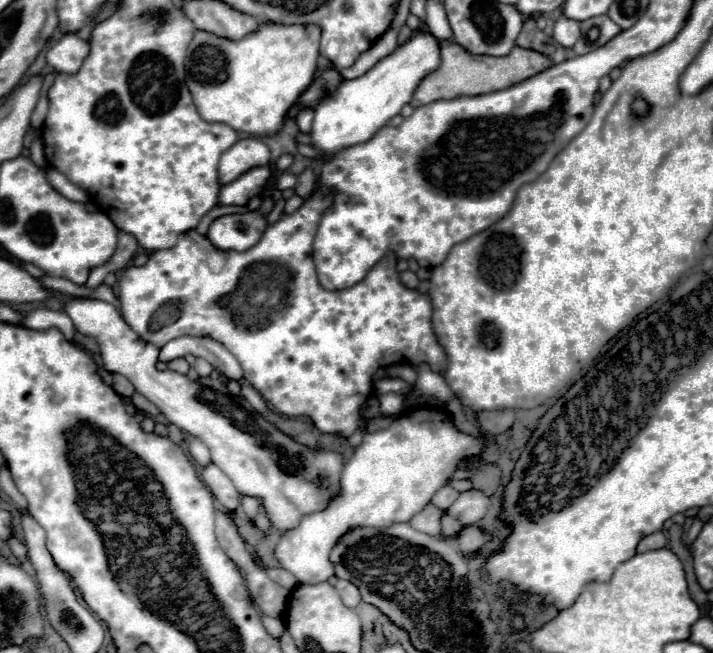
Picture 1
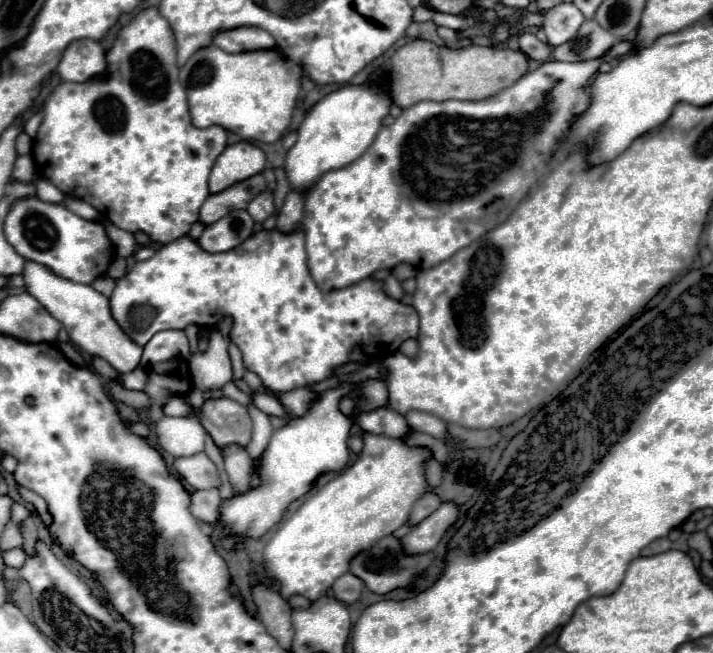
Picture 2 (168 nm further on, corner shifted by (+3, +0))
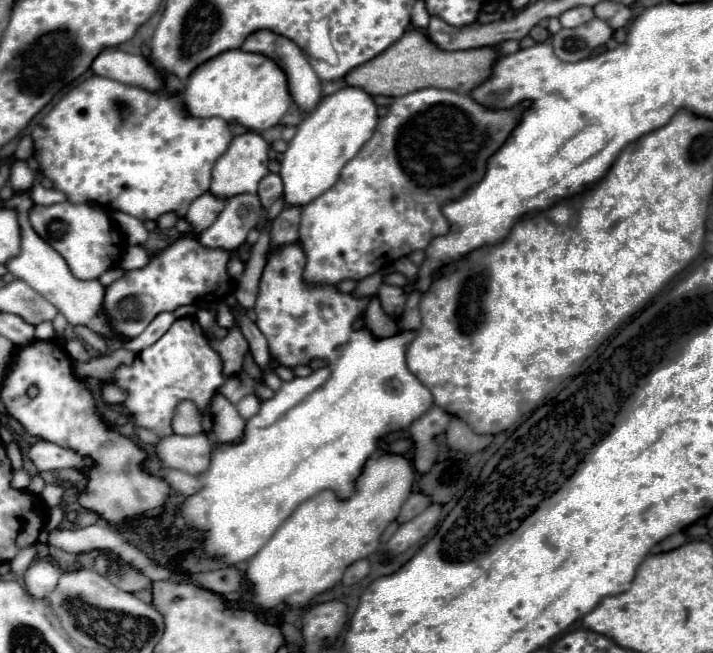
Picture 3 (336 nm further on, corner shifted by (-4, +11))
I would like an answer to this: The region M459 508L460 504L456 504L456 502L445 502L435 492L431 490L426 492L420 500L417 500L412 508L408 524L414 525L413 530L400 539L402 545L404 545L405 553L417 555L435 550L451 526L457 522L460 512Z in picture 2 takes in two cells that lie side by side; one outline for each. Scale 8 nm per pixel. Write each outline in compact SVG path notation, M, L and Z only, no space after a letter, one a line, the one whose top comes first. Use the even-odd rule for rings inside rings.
M429 490L425 495L422 496L422 498L420 498L420 500L417 500L417 502L414 504L408 524L420 524L422 520L425 520L425 518L428 518L428 516L433 515L433 512L436 512L437 508L441 507L443 501L444 500L442 500L439 495Z
M443 501L433 515L422 520L420 524L414 525L413 530L400 539L405 553L417 555L435 550L451 526L457 522L459 508L460 504L456 502Z

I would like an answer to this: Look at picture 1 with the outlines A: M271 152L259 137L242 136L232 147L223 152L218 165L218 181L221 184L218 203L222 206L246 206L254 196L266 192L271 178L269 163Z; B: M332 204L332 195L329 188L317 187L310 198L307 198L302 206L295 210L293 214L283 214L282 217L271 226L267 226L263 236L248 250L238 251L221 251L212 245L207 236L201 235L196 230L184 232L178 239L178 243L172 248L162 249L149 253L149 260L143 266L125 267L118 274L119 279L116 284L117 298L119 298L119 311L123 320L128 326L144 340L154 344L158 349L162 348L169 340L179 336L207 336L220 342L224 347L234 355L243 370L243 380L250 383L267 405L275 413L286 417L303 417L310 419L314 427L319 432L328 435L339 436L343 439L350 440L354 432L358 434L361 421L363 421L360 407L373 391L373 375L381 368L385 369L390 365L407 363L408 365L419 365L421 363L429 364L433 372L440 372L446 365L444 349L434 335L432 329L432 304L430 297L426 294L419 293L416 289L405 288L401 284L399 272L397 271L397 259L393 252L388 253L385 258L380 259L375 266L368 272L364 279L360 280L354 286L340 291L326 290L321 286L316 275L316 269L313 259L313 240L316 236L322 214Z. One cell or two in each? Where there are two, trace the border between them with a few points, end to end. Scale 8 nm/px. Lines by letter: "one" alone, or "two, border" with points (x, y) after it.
A: two, border (268, 165), (252, 167), (237, 178), (221, 185)
B: one

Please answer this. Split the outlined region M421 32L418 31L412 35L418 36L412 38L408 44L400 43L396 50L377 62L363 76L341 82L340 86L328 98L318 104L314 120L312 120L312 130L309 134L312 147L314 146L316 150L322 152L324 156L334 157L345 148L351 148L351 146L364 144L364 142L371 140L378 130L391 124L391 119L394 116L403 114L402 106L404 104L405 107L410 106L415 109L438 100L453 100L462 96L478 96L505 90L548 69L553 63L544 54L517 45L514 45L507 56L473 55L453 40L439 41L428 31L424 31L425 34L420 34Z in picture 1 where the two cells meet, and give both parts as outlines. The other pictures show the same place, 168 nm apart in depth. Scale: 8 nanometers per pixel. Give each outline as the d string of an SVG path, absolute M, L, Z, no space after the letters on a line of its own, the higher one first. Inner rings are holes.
M424 31L425 34L421 32L412 35L418 36L408 44L400 43L396 50L363 76L341 82L328 98L318 104L309 134L312 147L324 156L334 157L345 148L368 142L378 130L391 124L394 116L403 114L402 106L409 106L417 85L440 64L439 40L428 31Z
M453 40L439 41L439 46L440 64L434 72L424 76L424 79L417 85L409 102L412 109L438 100L453 100L462 96L478 96L505 90L510 86L514 86L514 84L522 82L522 80L527 80L530 76L548 69L553 63L544 54L517 45L514 45L514 48L507 56L500 57L473 55Z

